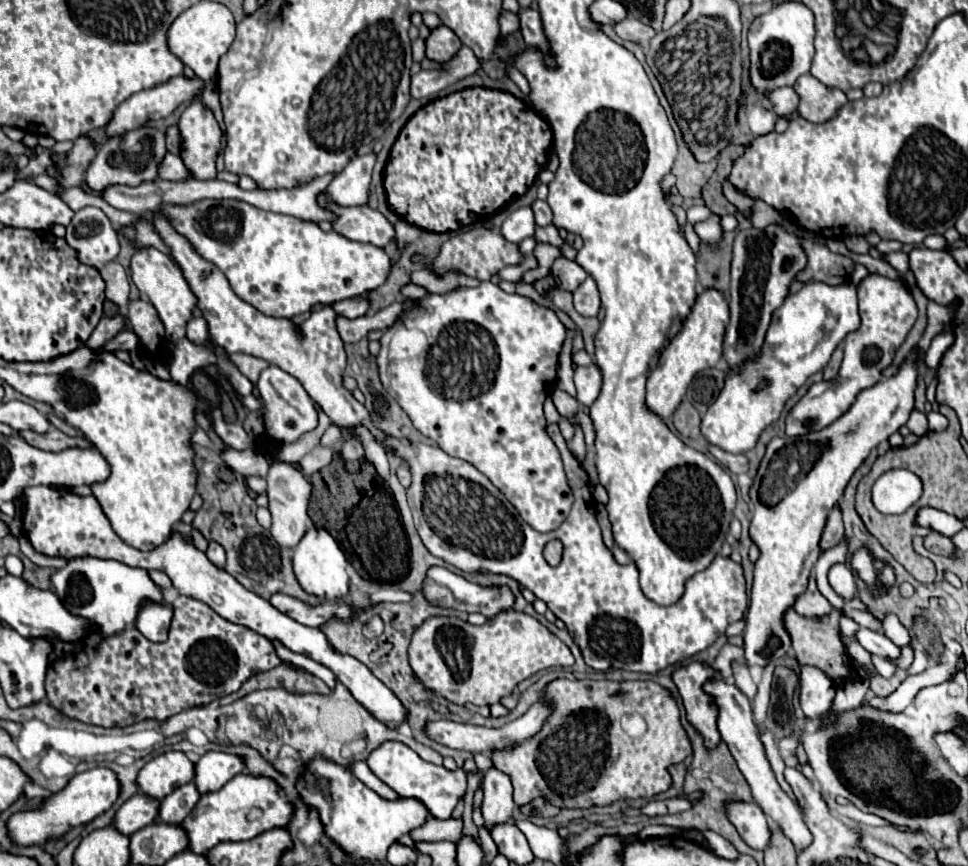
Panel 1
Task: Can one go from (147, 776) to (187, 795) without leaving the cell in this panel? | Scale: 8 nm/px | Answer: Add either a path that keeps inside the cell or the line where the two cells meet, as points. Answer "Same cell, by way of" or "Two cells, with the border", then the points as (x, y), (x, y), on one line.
Two cells, with the border (159, 801), (162, 800), (162, 798), (169, 796), (176, 788), (182, 787), (184, 784), (189, 784), (191, 781), (193, 781)

